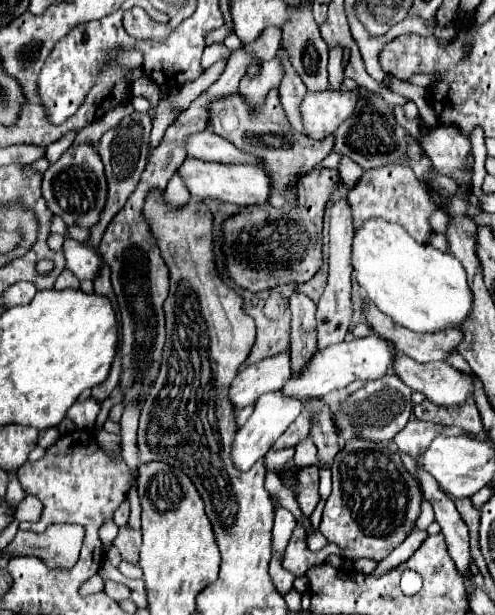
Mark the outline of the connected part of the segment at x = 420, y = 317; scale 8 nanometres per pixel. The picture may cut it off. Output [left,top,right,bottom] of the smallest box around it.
[351,218,471,332]

